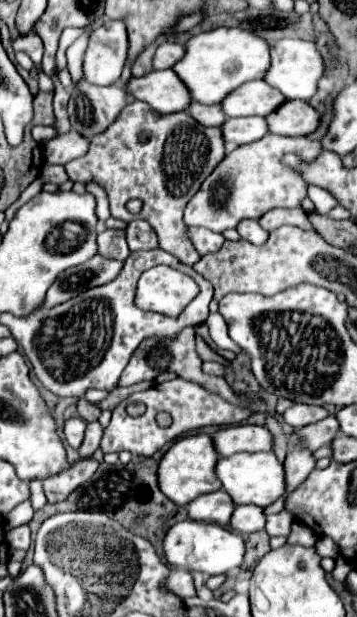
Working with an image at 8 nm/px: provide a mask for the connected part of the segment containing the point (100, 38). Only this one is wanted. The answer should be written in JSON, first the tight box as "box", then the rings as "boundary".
{"box":[84,21,128,85],"boundary":[[[104,21],[90,35],[90,45],[84,55],[84,77],[94,85],[112,85],[120,79],[128,53],[128,33],[124,21]]]}

